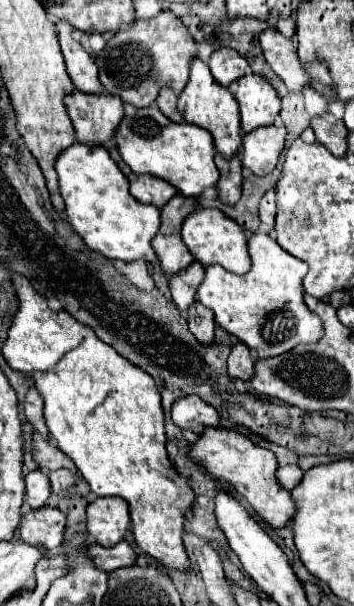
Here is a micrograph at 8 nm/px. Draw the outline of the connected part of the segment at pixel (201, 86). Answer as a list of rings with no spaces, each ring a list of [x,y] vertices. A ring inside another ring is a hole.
[[[194,58],[190,64],[190,80],[188,80],[186,88],[182,90],[182,94],[178,96],[178,110],[186,122],[208,130],[214,138],[216,150],[220,154],[224,154],[226,158],[230,158],[232,154],[236,154],[240,150],[242,134],[240,134],[240,112],[236,106],[236,98],[228,92],[228,88],[220,86],[214,80],[208,64],[202,62],[200,58]]]

